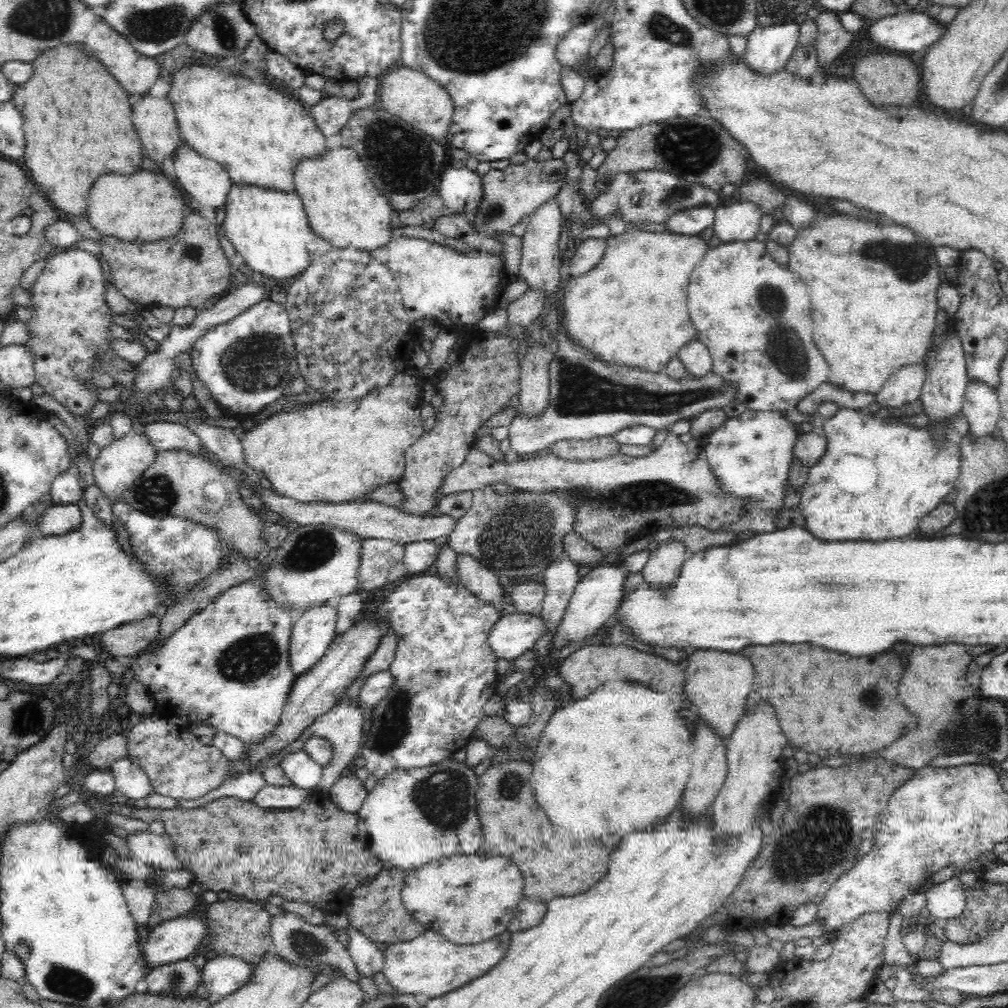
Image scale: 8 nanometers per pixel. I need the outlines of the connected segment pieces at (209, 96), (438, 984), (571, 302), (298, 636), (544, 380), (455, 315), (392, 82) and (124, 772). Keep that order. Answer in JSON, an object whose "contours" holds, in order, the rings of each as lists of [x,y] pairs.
{"contours":[[[[192,66],[174,74],[167,100],[174,107],[183,140],[200,156],[221,164],[232,184],[295,192],[293,170],[298,162],[328,150],[308,108],[266,88],[265,82],[254,84],[210,66]]],[[[506,929],[494,938],[470,945],[458,945],[428,930],[408,942],[392,943],[383,953],[384,976],[395,991],[402,994],[424,994],[428,998],[442,996],[461,988],[490,969],[504,958],[511,943],[511,932]]],[[[639,230],[634,234],[609,236],[602,260],[586,274],[572,276],[565,286],[565,312],[560,313],[557,325],[564,330],[566,338],[571,338],[587,354],[604,361],[604,364],[616,363],[654,374],[662,373],[670,359],[679,356],[682,346],[697,338],[687,311],[687,290],[696,265],[708,250],[707,243],[698,235]]],[[[325,604],[296,615],[288,642],[290,669],[294,673],[294,680],[310,670],[326,654],[334,639],[335,626],[336,609]]],[[[546,341],[533,345],[528,354],[521,361],[521,371],[519,374],[518,399],[521,402],[520,414],[529,418],[540,418],[546,412],[549,401],[549,362],[552,362],[553,354],[548,350]]],[[[398,238],[386,243],[386,246],[378,247],[376,250],[369,251],[371,256],[383,262],[394,275],[398,282],[398,287],[404,297],[404,307],[406,313],[412,320],[424,320],[431,318],[441,328],[451,332],[460,332],[462,326],[476,327],[484,316],[492,311],[490,308],[480,306],[480,300],[496,300],[496,284],[500,284],[500,278],[504,277],[504,264],[500,258],[486,254],[486,252],[476,252],[472,254],[458,254],[450,250],[448,246],[440,246],[436,242],[420,240],[420,238]]],[[[402,65],[382,76],[379,90],[378,107],[386,109],[390,114],[410,123],[430,136],[444,140],[449,134],[451,118],[454,114],[454,103],[447,90],[425,76],[421,71],[411,70]]],[[[130,758],[116,760],[108,769],[115,781],[116,794],[126,796],[133,803],[153,794],[148,776]]]]}

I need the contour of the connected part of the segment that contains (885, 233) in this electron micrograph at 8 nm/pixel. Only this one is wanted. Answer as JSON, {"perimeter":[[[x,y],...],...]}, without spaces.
{"perimeter":[[[826,216],[798,229],[788,252],[788,269],[798,274],[810,288],[813,340],[830,367],[828,383],[844,390],[875,395],[896,369],[922,363],[934,340],[939,309],[937,290],[943,279],[934,247],[926,239],[894,222],[890,226],[878,224],[878,228],[866,228],[860,222]]]}

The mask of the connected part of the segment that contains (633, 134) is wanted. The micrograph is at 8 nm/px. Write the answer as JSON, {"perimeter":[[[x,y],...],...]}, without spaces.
{"perimeter":[[[708,114],[698,117],[669,118],[662,122],[648,123],[635,129],[622,131],[616,147],[608,152],[603,164],[595,171],[598,186],[621,175],[636,172],[658,171],[678,175],[688,185],[702,184],[717,194],[724,184],[740,184],[746,174],[747,154],[718,121]]]}

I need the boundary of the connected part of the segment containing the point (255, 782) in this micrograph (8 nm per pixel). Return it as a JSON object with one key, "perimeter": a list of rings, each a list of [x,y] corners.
{"perimeter":[[[262,773],[239,774],[238,777],[233,777],[220,788],[210,792],[206,797],[190,802],[190,805],[204,806],[206,803],[221,797],[233,797],[242,801],[252,801],[258,790],[267,785],[268,783],[266,783]]]}

